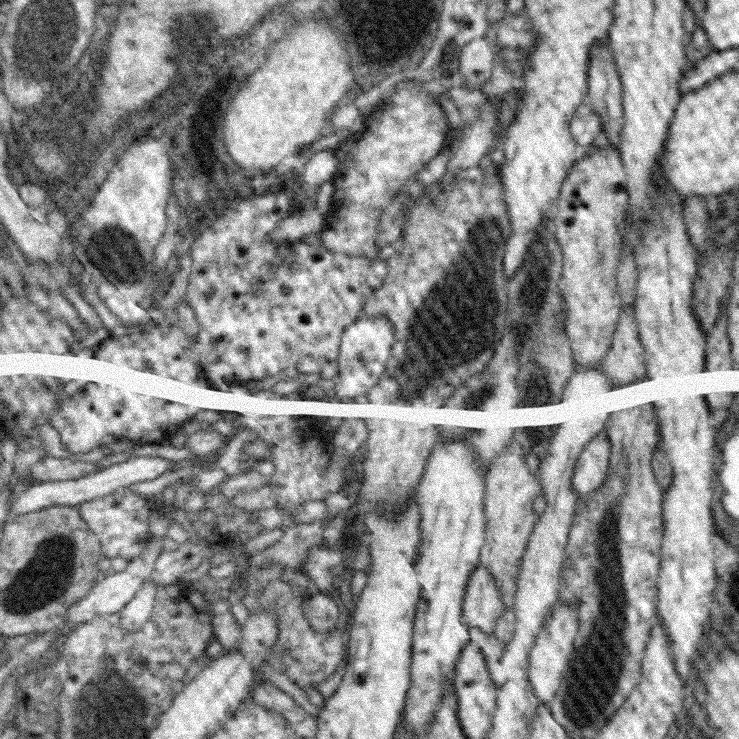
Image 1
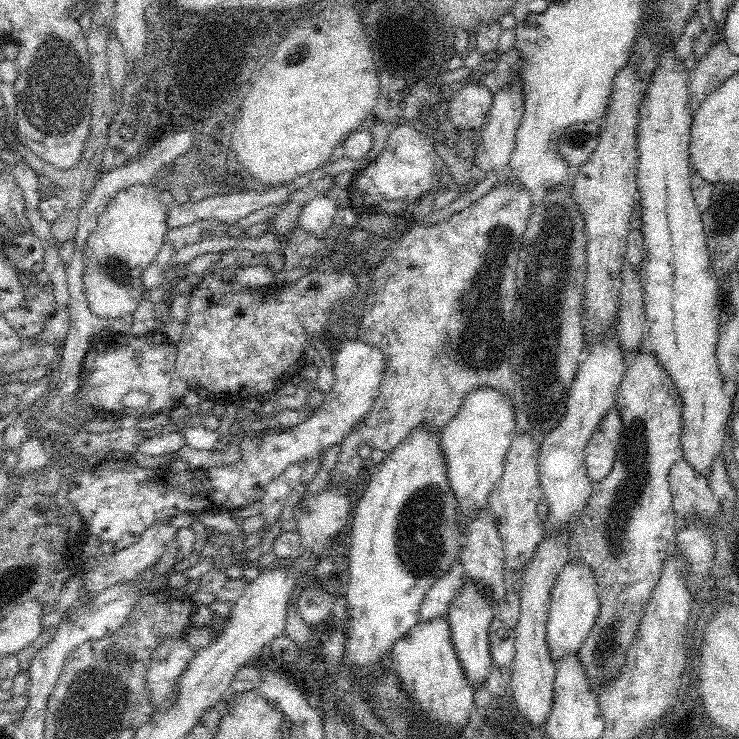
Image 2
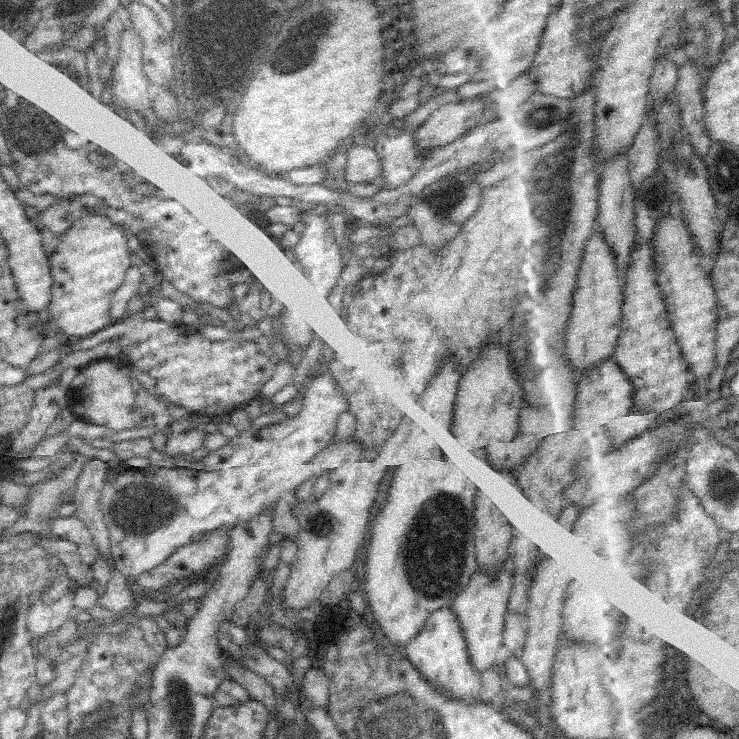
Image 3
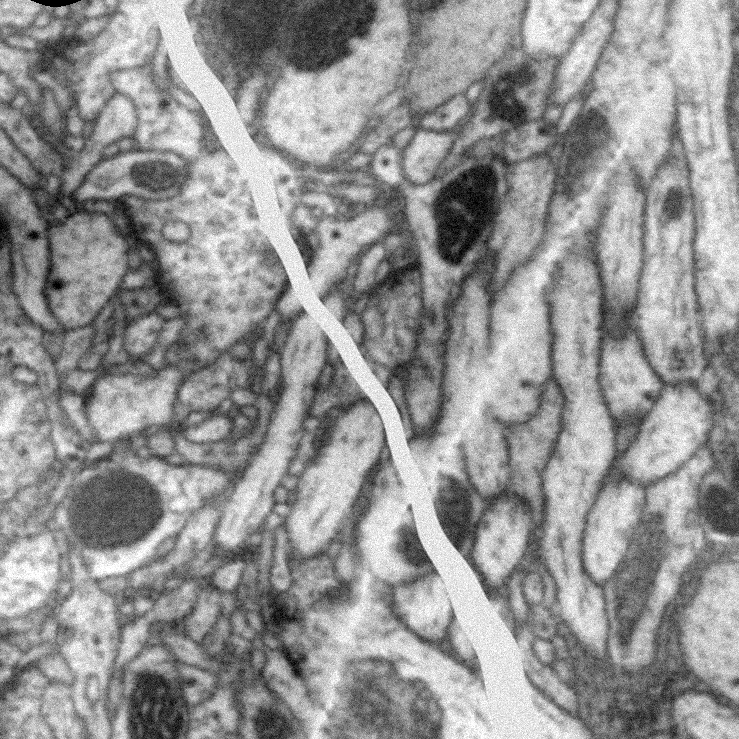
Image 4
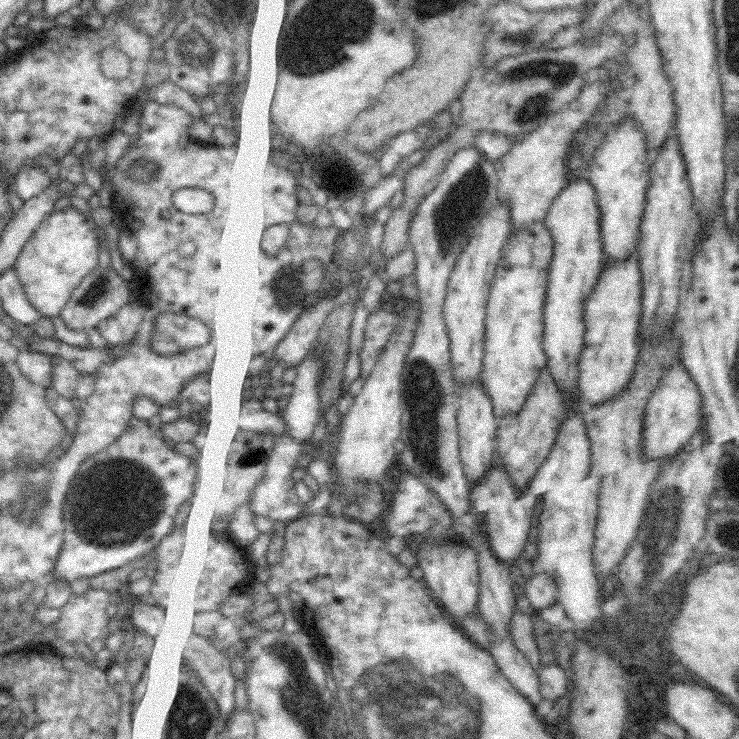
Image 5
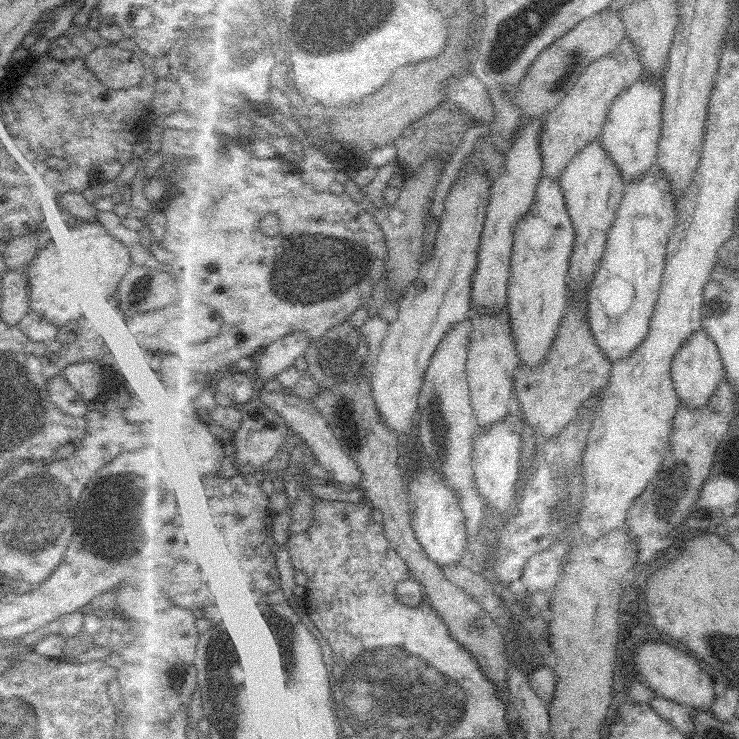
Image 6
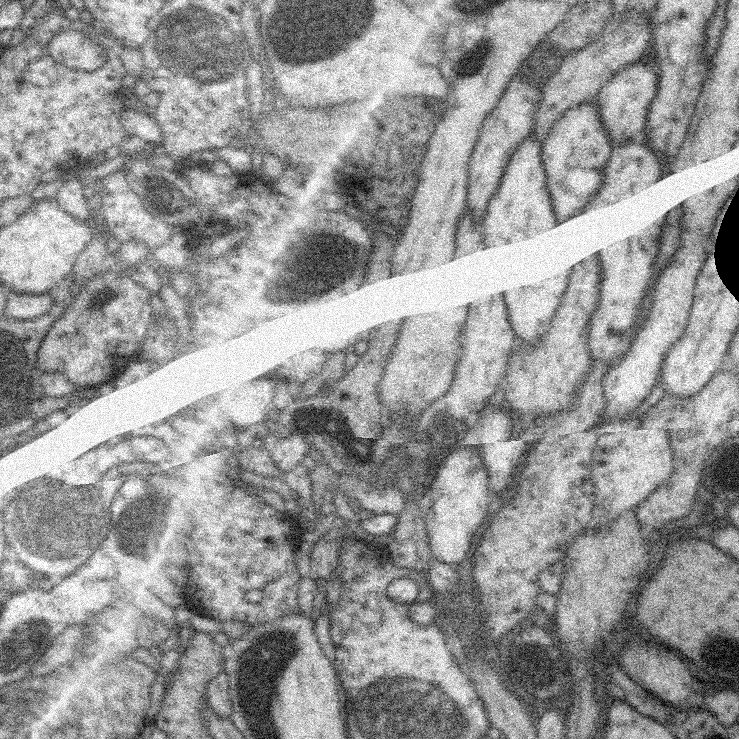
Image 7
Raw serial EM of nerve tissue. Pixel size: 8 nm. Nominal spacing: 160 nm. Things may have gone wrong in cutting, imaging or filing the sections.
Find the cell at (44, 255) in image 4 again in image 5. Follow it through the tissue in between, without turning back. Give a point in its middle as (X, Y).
(15, 302)

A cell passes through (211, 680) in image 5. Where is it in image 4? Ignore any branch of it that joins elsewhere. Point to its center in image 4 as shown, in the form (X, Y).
(199, 685)

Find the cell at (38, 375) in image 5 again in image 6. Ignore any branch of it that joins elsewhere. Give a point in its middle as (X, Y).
(61, 393)

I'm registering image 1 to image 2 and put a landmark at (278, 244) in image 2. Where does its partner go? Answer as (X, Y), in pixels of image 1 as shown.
(271, 221)

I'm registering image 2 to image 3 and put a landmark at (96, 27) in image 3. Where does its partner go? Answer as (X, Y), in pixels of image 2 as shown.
(97, 31)

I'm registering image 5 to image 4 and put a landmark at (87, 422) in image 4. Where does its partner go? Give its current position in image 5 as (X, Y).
(85, 411)

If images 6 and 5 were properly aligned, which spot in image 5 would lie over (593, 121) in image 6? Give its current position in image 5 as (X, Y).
(586, 140)

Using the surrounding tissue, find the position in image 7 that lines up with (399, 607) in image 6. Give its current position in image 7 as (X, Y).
(411, 628)

